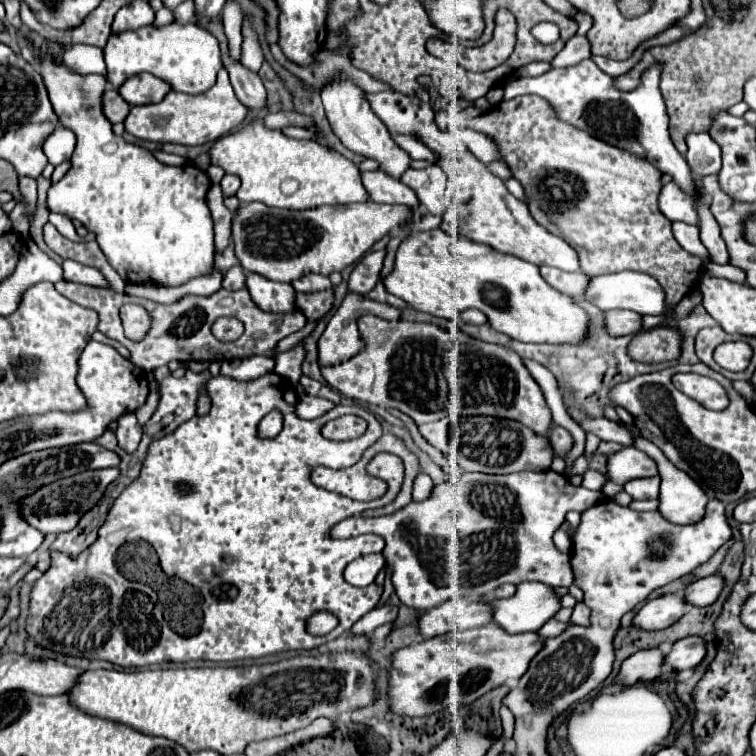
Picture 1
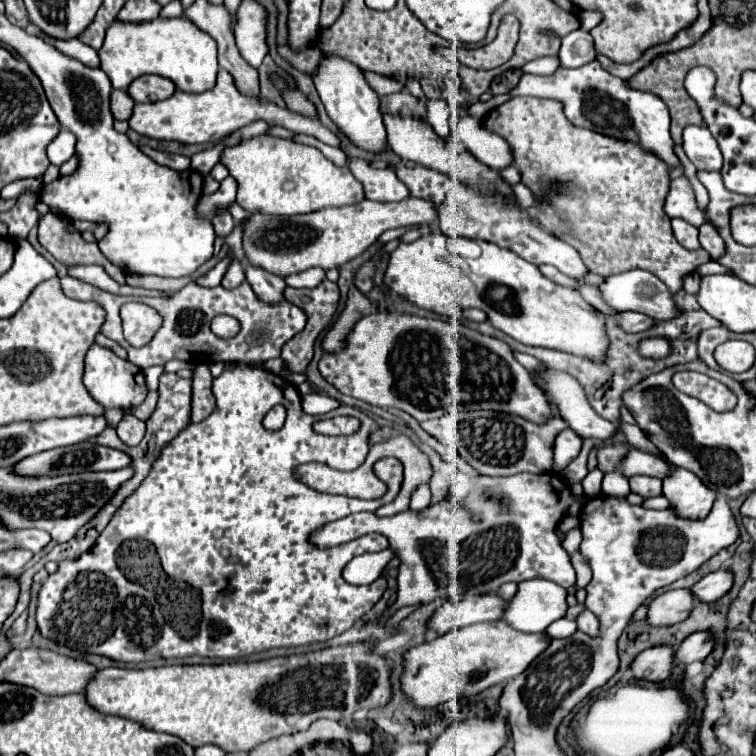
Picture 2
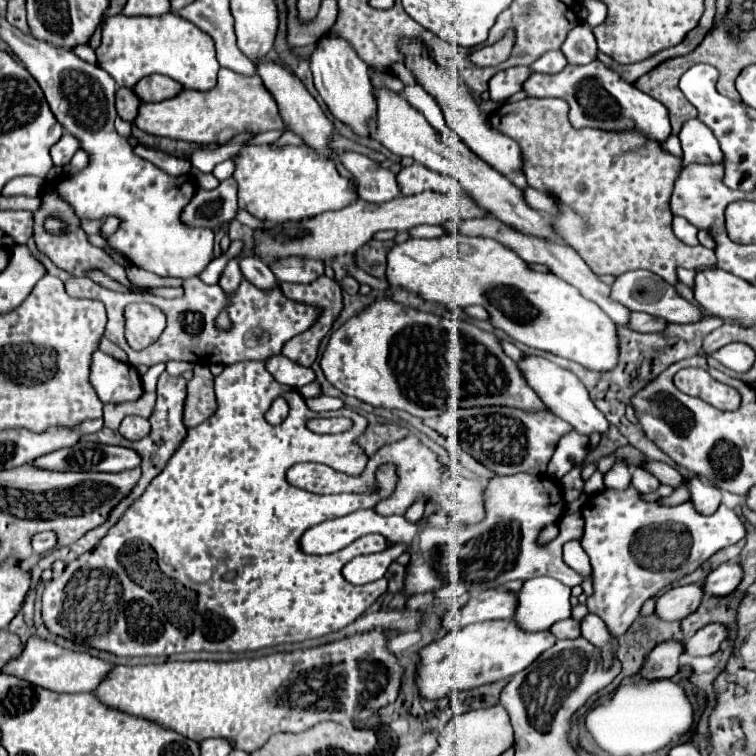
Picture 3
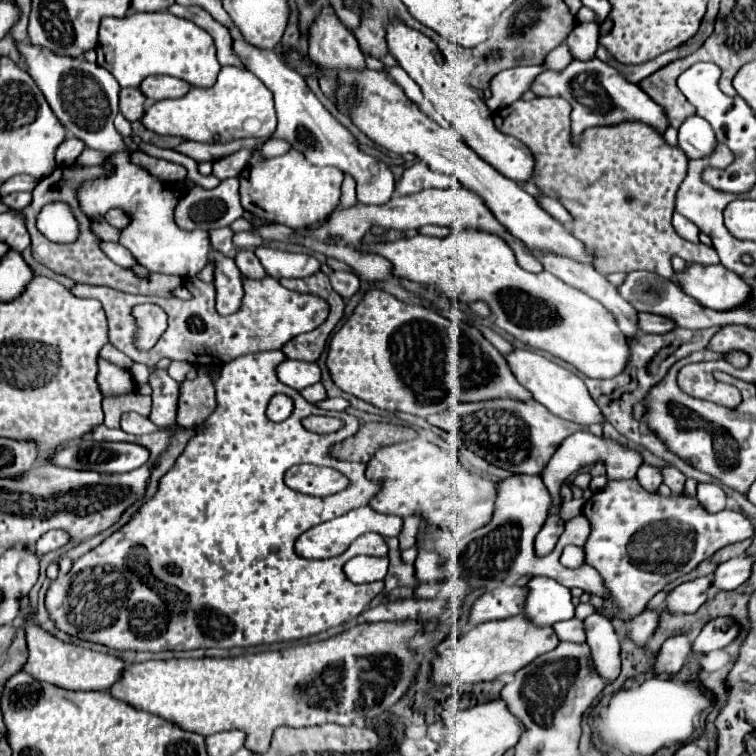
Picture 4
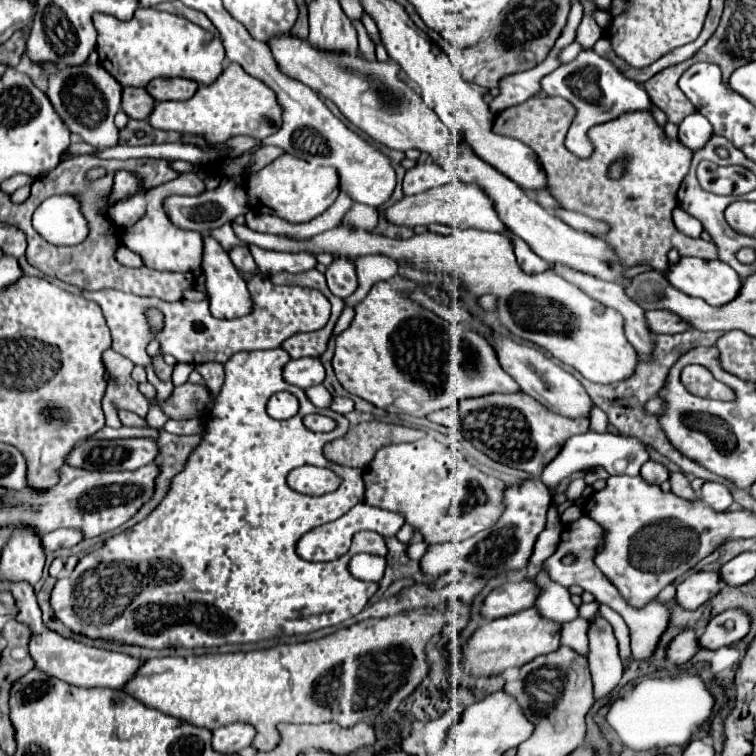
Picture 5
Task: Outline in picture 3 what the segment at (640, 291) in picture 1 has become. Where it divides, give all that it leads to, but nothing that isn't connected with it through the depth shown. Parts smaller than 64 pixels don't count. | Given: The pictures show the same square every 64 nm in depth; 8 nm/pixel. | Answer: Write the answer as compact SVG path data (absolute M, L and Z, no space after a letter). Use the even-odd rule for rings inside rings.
M630 270L630 272L624 272L622 276L616 278L616 282L612 284L612 298L632 310L638 310L638 312L646 312L646 314L652 314L652 316L658 316L658 318L664 318L668 322L676 322L676 324L692 324L696 320L702 320L706 316L712 316L704 310L700 310L696 304L688 302L686 298L682 298L676 288L668 282L664 282L660 276L652 274L652 272L640 272L640 270Z

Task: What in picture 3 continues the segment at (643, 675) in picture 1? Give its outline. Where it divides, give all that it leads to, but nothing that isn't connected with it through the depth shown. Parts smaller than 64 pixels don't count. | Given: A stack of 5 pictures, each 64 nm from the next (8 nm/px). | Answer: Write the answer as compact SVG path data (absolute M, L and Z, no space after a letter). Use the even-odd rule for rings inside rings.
M666 640L658 644L646 658L642 676L648 680L660 680L660 678L672 678L680 668L680 654L684 652L684 644L678 640Z

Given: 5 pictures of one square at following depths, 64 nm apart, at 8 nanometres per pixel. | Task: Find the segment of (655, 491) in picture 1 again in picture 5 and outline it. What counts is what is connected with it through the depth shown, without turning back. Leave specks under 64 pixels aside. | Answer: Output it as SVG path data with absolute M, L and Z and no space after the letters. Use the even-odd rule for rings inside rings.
M648 460L644 466L642 466L642 478L646 480L646 482L650 482L650 484L662 484L664 480L668 480L668 476L670 476L670 470L664 466L664 464L660 464L660 462L654 462L654 460Z

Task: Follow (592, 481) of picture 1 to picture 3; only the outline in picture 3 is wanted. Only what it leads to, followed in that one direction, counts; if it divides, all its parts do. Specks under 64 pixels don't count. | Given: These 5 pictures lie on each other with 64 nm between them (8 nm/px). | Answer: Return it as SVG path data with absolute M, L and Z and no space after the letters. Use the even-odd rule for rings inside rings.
M596 470L596 472L588 478L588 482L584 484L584 494L592 496L592 494L602 492L602 490L604 490L604 476L602 476L602 472Z

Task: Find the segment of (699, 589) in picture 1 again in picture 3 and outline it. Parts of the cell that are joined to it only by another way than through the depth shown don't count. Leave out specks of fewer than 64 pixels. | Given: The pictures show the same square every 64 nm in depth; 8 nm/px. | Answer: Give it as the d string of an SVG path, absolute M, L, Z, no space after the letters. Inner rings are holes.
M724 562L714 572L708 574L704 582L704 590L714 596L726 596L738 588L738 584L742 582L742 576L744 576L744 570L740 562Z

